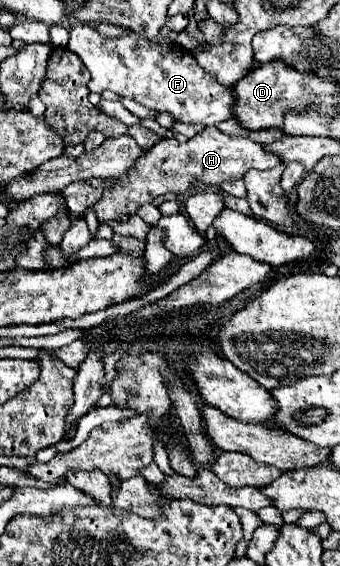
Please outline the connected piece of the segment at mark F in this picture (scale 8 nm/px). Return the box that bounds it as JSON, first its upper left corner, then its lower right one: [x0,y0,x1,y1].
[68,25,234,125]

